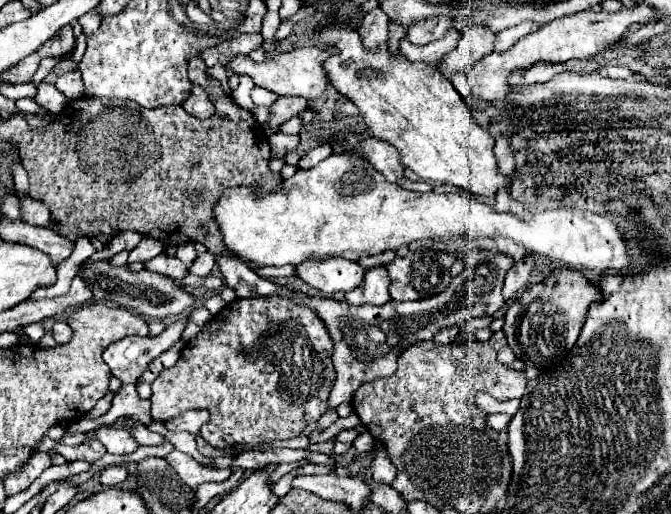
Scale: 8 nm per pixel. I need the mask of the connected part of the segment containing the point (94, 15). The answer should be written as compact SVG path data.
M91 10L79 18L79 24L83 26L85 34L93 34L99 28L99 22L101 22L101 16L97 10Z

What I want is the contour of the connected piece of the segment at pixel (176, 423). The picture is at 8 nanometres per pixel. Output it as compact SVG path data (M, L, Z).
M191 410L191 412L183 412L179 414L177 418L171 418L171 420L165 420L165 428L167 430L185 430L185 432L191 432L191 434L199 434L199 428L203 424L207 424L209 420L209 412L207 410Z

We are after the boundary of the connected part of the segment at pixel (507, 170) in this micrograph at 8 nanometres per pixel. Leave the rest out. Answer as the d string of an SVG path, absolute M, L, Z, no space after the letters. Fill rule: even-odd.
M499 136L497 138L497 142L495 142L495 156L497 156L497 160L499 160L499 170L501 170L501 174L507 178L507 180L511 180L511 168L515 168L515 154L511 152L511 148L509 148L509 140L507 140L507 136Z

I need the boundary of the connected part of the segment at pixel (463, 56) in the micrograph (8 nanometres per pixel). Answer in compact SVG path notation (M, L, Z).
M471 24L461 32L459 44L457 48L443 58L439 72L443 72L447 78L455 72L455 70L467 70L471 68L475 62L479 62L483 56L493 52L493 44L495 44L495 32L483 28L483 24Z

